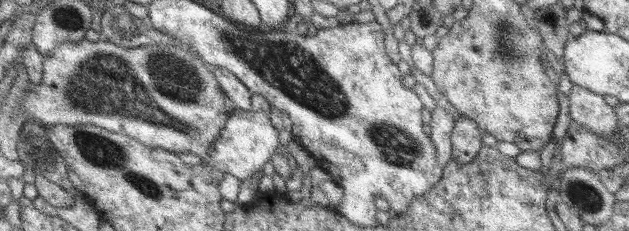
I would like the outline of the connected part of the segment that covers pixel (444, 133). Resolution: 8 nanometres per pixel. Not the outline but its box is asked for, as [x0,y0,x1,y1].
[430,106,456,167]

